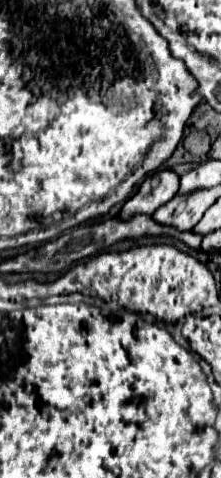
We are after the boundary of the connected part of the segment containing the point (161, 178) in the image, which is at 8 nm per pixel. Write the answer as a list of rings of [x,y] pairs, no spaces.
[[[159,169],[147,175],[131,199],[125,201],[121,209],[121,217],[129,217],[133,213],[149,213],[153,215],[155,209],[165,205],[175,193],[179,191],[179,175],[173,169]]]

